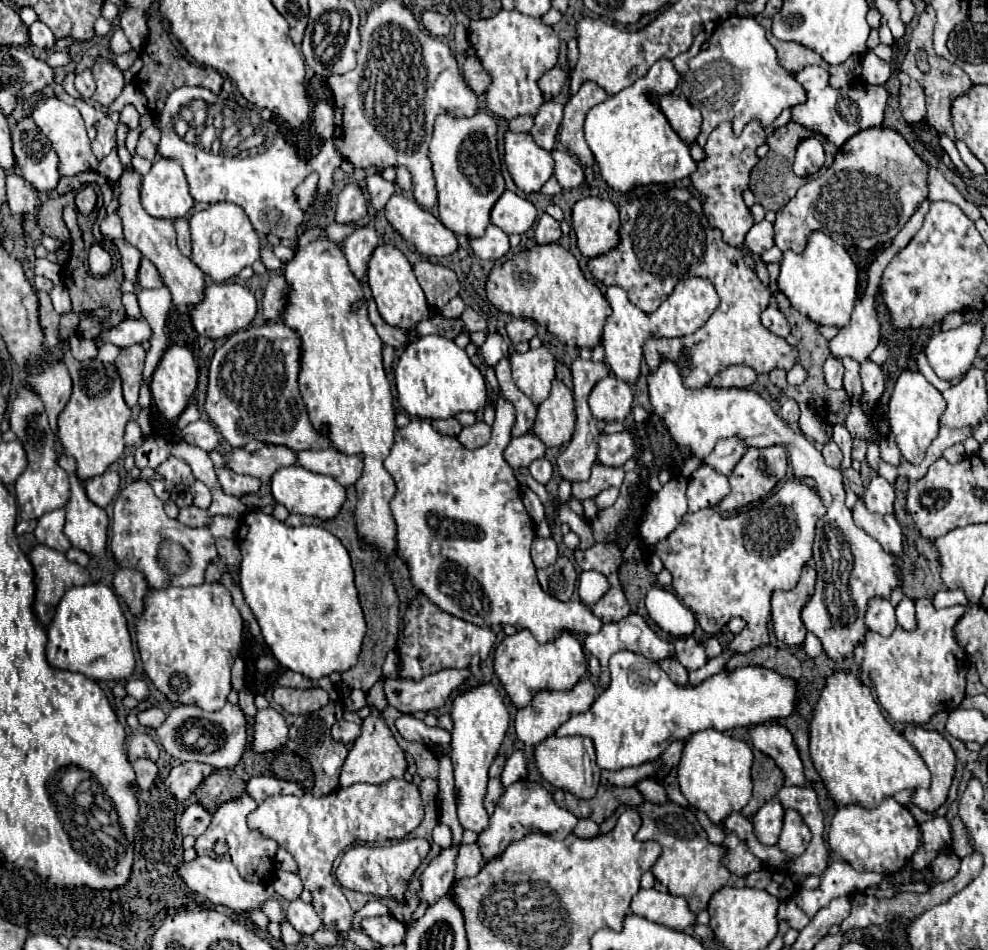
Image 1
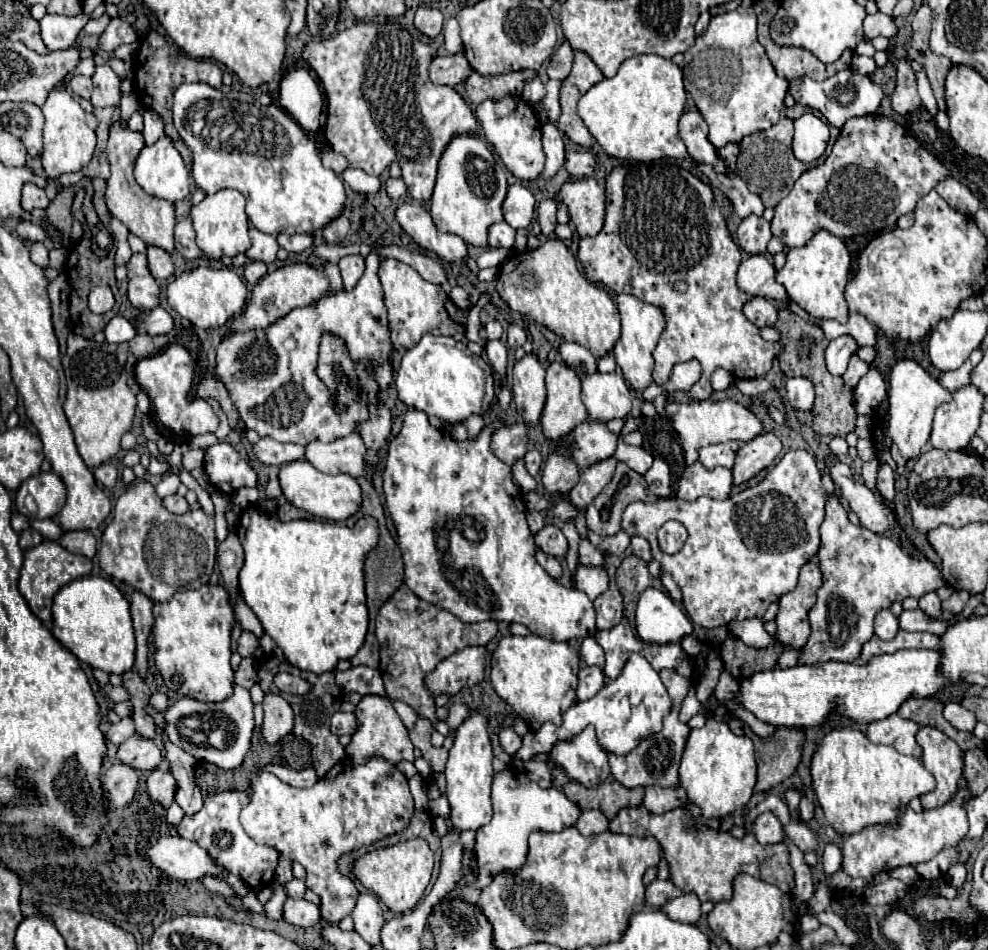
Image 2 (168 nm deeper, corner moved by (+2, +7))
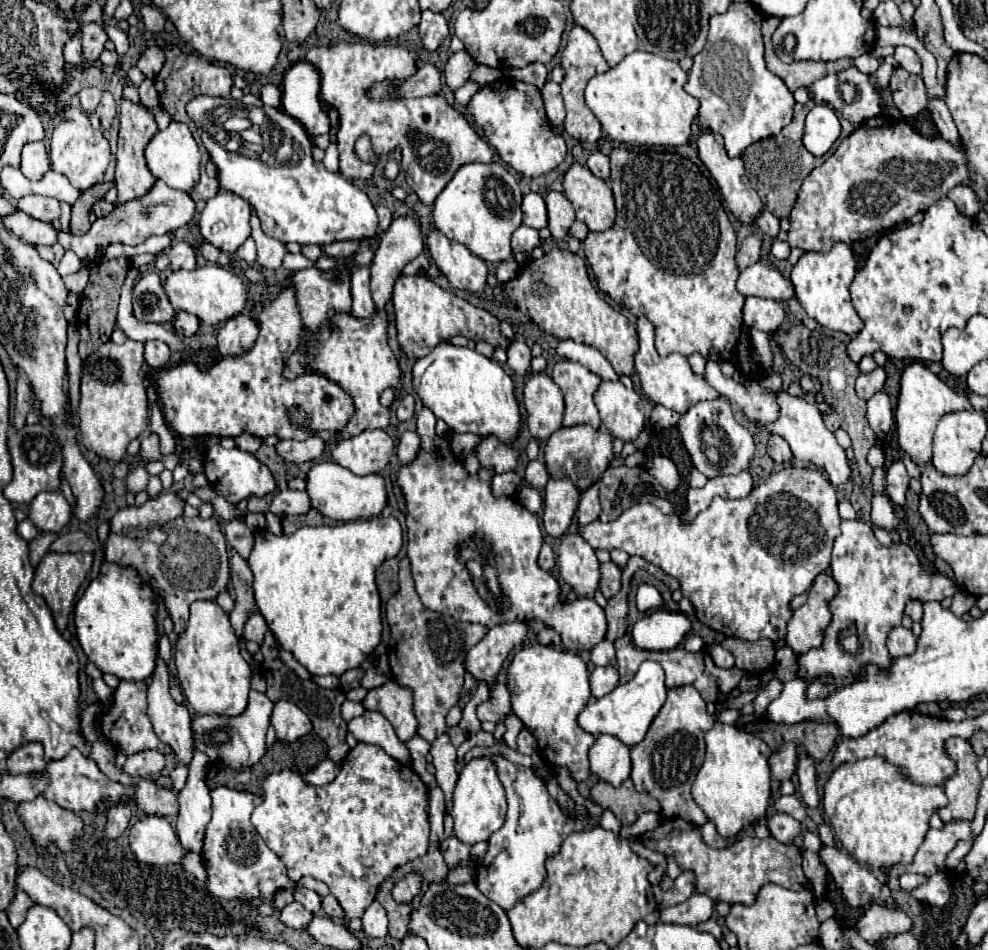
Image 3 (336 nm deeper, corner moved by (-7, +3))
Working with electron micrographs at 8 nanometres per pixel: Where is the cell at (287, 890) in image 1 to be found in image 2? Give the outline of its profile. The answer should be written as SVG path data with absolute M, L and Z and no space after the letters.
M293 878L293 880L285 882L285 892L287 892L287 896L291 896L291 898L303 898L303 894L305 894L305 882Z

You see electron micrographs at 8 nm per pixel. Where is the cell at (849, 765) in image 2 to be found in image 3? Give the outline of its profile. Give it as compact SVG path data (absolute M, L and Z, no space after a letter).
M884 758L842 764L824 788L824 812L842 848L858 862L888 872L896 864L910 864L930 828L930 816L948 804L944 788L918 786Z

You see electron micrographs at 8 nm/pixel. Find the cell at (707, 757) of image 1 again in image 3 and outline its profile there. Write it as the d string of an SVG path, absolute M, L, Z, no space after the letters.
M716 722L716 726L706 732L706 758L692 784L692 798L728 842L734 842L744 826L758 824L766 818L772 784L768 766L770 752L762 738L730 724Z

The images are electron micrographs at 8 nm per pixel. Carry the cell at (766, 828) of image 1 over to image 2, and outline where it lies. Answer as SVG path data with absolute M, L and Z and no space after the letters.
M765 812L757 816L753 826L753 836L757 838L759 844L777 844L777 842L783 842L785 832L777 816L773 812Z

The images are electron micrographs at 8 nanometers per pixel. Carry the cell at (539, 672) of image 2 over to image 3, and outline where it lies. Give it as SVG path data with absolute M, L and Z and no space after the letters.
M524 646L514 654L508 668L508 690L512 694L512 714L516 714L538 742L538 752L550 770L568 768L576 782L588 780L588 750L594 736L578 726L578 714L590 700L586 662L574 654L552 646Z

